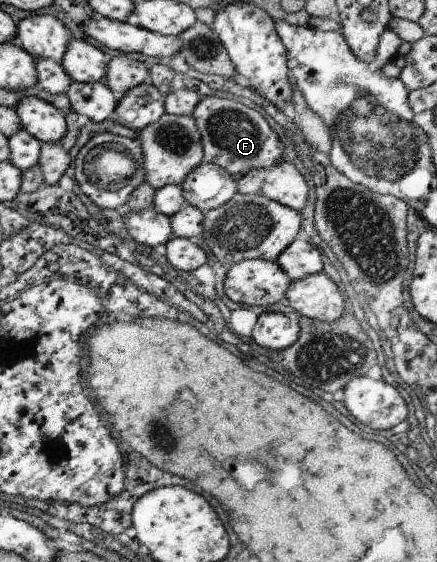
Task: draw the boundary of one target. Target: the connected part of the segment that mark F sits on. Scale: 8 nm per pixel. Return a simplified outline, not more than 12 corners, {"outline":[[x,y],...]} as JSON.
{"outline":[[206,96],[191,116],[203,161],[235,178],[284,160],[262,114]]}

